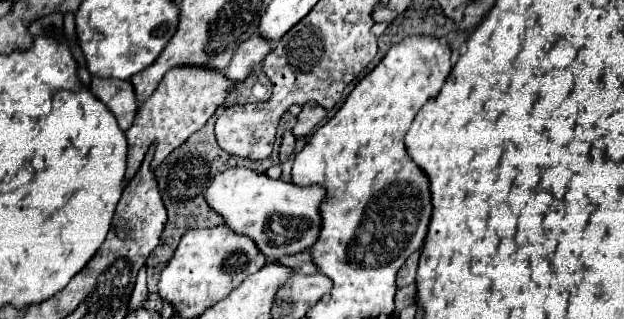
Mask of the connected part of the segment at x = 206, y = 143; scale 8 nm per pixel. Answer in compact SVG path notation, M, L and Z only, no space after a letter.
M218 107L214 115L207 121L204 127L200 131L196 131L180 149L176 149L174 153L170 153L164 163L160 167L154 169L154 177L158 181L158 189L160 189L160 195L162 195L162 201L164 201L164 207L168 211L168 223L166 223L166 229L162 233L162 239L158 243L158 247L152 251L152 255L148 257L148 267L154 267L158 263L168 263L168 259L172 259L174 251L176 251L176 245L180 241L180 237L188 231L188 229L208 229L208 227L216 227L220 225L220 217L218 215L212 215L212 211L208 211L208 205L204 203L204 191L208 189L208 183L212 181L210 175L218 173L218 171L224 171L226 167L236 167L236 165L242 165L242 167L250 167L254 171L266 171L270 165L280 164L279 148L282 140L282 133L287 130L292 130L292 127L296 125L296 117L292 117L290 113L284 113L282 115L282 121L279 123L277 129L276 140L272 155L268 159L262 159L262 161L248 161L248 159L240 159L240 157L232 157L228 153L224 153L218 143L214 134L214 124L218 116L222 113L224 108Z

